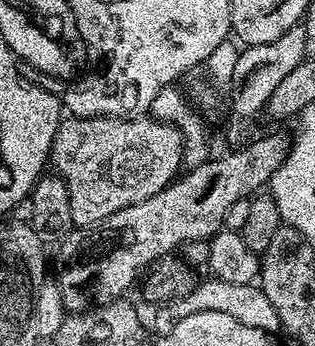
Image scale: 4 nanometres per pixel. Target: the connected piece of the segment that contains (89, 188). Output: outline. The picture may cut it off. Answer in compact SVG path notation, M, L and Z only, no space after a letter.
M152 117L76 118L62 118L51 152L52 170L66 185L74 227L90 227L101 223L111 217L111 213L119 213L119 209L127 209L131 205L139 205L139 201L147 201L147 197L155 197L155 193L159 193L178 178L182 170L181 158L185 155L185 147L187 148L186 140L178 127L160 123Z

